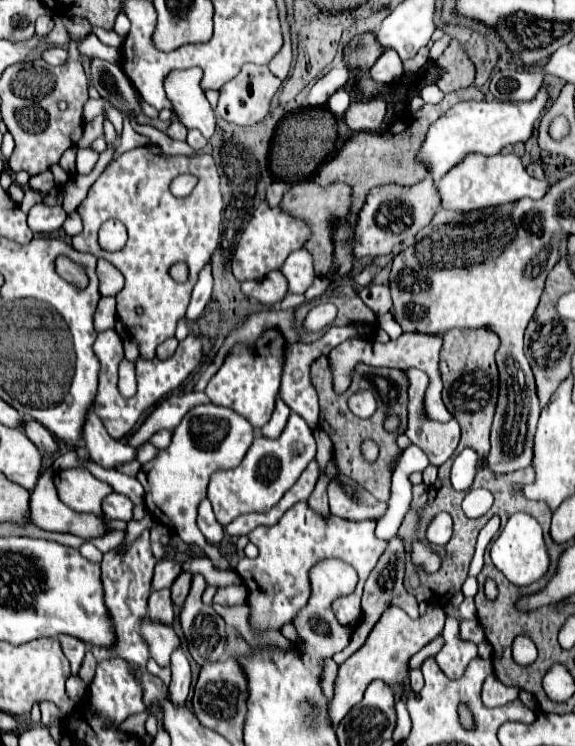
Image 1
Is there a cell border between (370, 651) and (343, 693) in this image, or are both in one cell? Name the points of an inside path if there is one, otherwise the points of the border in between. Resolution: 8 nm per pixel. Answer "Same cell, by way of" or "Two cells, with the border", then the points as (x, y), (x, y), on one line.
Same cell, by way of (363, 676)

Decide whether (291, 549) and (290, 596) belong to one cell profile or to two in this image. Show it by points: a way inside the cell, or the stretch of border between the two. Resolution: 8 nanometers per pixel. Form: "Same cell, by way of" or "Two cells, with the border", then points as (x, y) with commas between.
Same cell, by way of (279, 571)

